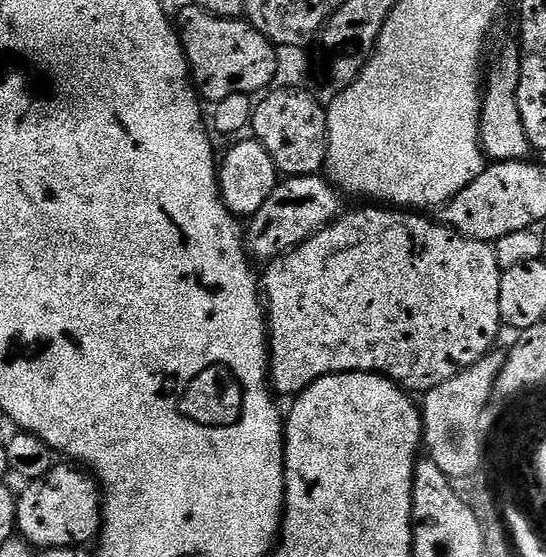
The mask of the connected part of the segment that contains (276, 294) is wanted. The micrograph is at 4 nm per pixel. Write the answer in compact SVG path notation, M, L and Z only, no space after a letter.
M380 208L384 210L356 210L345 212L340 215L336 221L330 223L329 226L324 227L312 238L307 238L301 246L296 246L294 249L288 251L286 254L280 255L278 258L273 258L267 263L268 271L262 274L262 294L266 299L266 313L268 316L268 345L270 347L270 385L277 395L289 394L295 396L301 394L307 386L312 382L317 382L319 378L325 378L328 374L382 374L385 378L392 379L397 386L409 392L425 392L438 386L438 384L445 383L450 377L458 375L466 368L470 368L478 360L482 360L488 353L494 350L497 345L496 337L499 336L500 330L502 331L502 323L500 321L500 308L498 306L498 288L500 287L500 275L502 268L498 264L498 256L496 255L495 245L487 242L479 242L473 238L467 238L465 234L457 234L455 230L441 224L439 221L433 220L431 222L428 218L419 218L419 213L405 212L400 208Z

